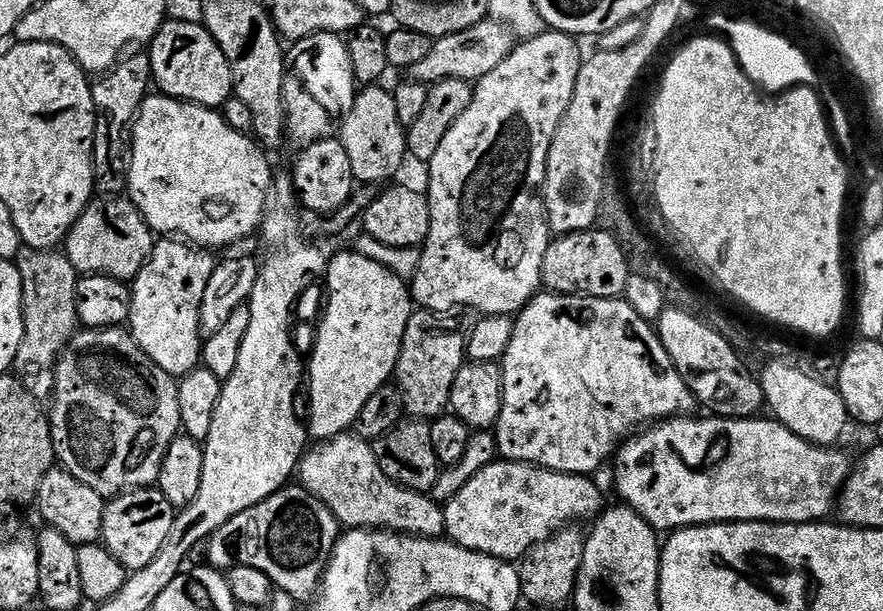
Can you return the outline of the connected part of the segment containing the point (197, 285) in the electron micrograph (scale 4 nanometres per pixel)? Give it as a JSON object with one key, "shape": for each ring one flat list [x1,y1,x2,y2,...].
{"shape":[[164,238,168,240,164,240,162,242,157,241,155,243,155,246,153,247,152,251,149,253,148,259,145,261,145,264,143,267,140,268,139,273,137,276,133,277,132,283,131,283,131,293,132,293,132,300,131,300,131,313,130,313,130,319,128,321,128,328,135,340,135,342,140,346,140,349,145,353,147,356,147,359,150,359,155,363,158,367,165,370,167,373,171,374,171,376,175,378,180,378,188,373,190,373,192,370,194,370,200,362,200,356,198,351,201,349,202,346,202,338,201,336,198,336,198,324,194,320,177,320,181,314,184,314,186,316,190,314,194,314,197,312,202,300,207,297,207,286,209,284,209,280,215,270,216,267,216,260,213,260,211,256,213,256,211,253,208,253,207,251,193,248,191,245,188,245,187,243,184,243,180,240,173,240,170,238]]}

